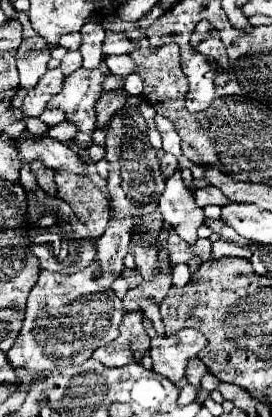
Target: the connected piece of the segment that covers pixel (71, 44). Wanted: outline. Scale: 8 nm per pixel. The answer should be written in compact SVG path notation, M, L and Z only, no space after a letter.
M75 32L75 34L65 34L63 38L59 38L59 46L67 48L67 50L77 50L81 46L81 34Z

